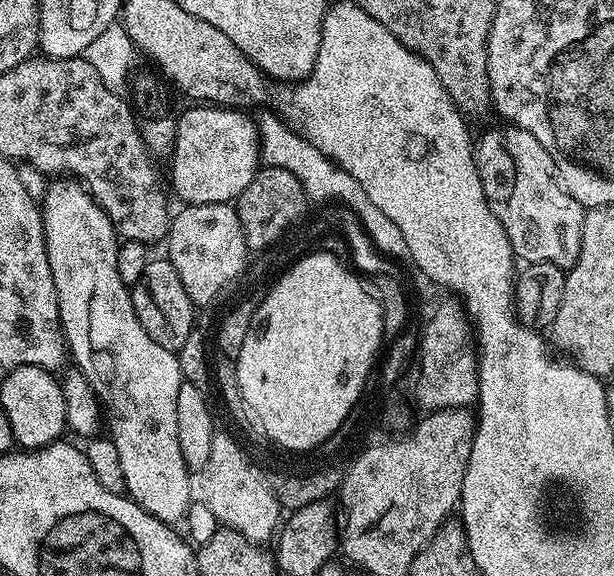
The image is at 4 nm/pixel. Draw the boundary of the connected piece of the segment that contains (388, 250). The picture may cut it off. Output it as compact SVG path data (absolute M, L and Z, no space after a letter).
M266 111L262 118L260 116L257 118L256 124L260 161L263 166L280 167L296 175L296 179L303 185L306 196L311 202L326 201L324 203L347 205L352 211L358 213L367 235L371 237L375 247L382 254L398 263L410 261L408 243L404 243L404 235L400 235L400 227L396 227L396 223L392 223L392 219L388 219L388 215L384 215L384 211L380 211L380 207L376 207L376 203L372 203L372 199L364 195L364 187L360 187L360 183L356 183L356 179L352 179L348 171L344 171L337 163L327 159L320 151L316 151L312 143L296 135L296 131L288 128L277 113Z

